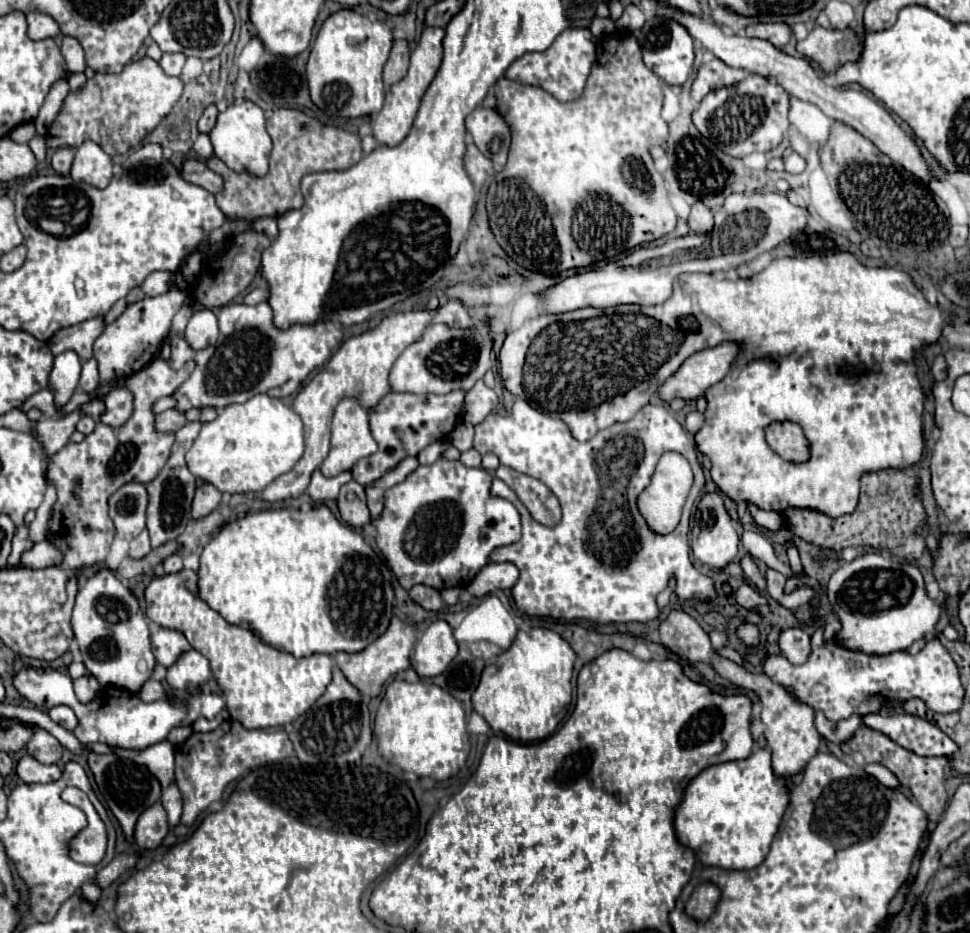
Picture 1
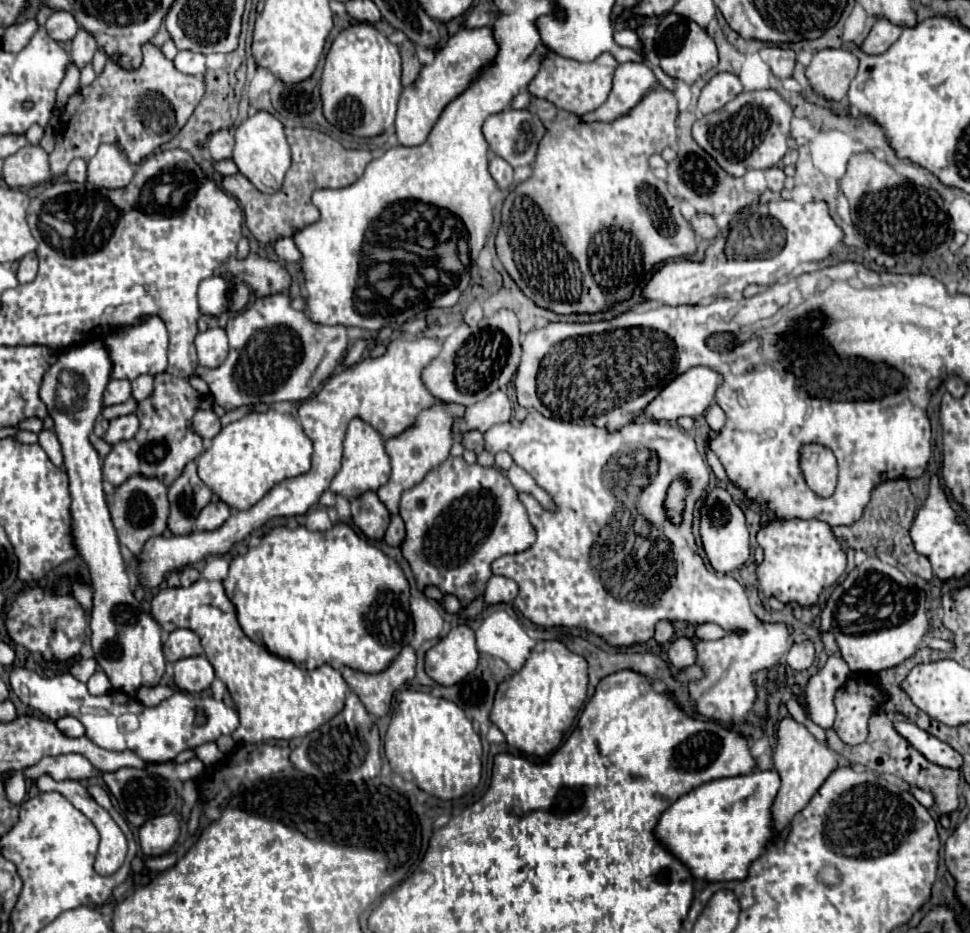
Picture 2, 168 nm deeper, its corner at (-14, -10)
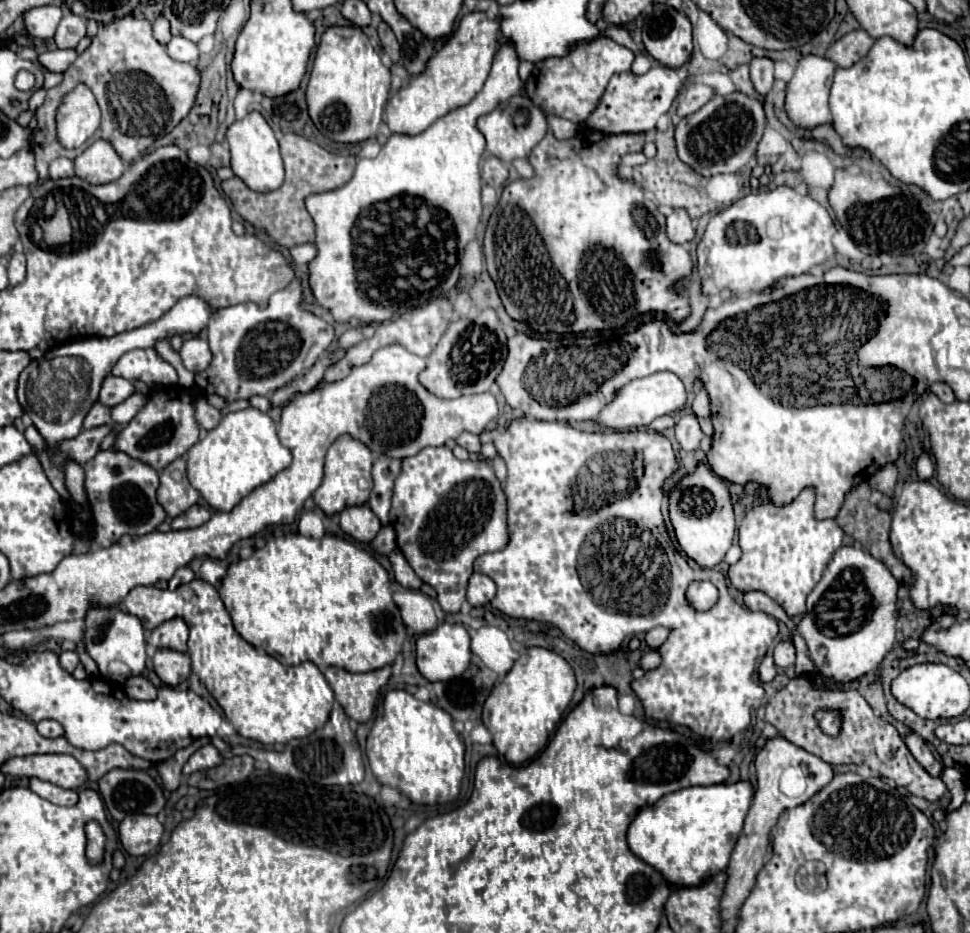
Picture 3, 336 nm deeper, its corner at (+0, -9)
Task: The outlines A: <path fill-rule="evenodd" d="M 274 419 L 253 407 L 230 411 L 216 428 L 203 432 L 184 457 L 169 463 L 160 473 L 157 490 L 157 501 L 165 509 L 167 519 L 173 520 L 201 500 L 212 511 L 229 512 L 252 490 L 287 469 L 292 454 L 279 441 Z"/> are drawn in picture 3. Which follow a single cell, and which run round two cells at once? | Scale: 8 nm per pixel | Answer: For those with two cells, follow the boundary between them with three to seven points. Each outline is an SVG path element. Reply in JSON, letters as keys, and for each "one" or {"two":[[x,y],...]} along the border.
{"A":{"two":[[185,456],[185,470],[188,482],[201,499]]}}

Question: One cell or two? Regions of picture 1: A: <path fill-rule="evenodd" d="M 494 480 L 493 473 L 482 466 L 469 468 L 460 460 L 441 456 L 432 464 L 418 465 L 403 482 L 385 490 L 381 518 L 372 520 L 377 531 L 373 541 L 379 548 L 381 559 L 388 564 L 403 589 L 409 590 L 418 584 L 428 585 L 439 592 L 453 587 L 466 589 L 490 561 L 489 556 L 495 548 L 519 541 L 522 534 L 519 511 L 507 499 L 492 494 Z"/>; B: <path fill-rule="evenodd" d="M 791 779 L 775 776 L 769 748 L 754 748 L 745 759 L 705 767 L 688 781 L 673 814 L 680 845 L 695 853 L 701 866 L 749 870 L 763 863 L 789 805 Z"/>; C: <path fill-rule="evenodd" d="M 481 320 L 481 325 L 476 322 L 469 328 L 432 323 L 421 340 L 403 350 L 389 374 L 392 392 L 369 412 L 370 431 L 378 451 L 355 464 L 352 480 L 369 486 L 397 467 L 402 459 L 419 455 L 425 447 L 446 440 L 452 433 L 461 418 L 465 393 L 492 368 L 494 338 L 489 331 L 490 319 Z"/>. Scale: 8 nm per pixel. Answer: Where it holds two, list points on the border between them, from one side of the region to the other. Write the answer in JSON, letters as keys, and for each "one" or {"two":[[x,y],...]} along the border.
{"A":"one","B":"one","C":{"two":[[466,391],[464,389],[457,389],[444,394],[392,392]]}}

